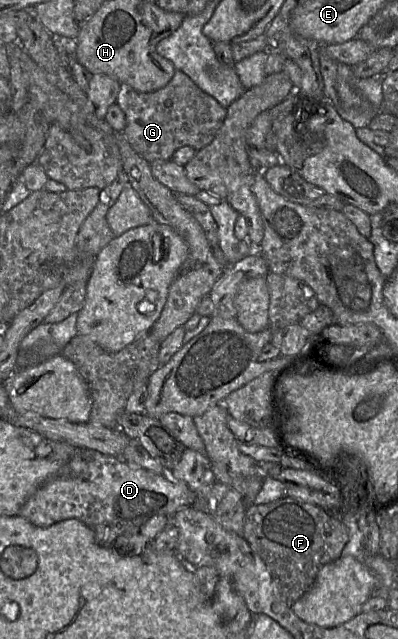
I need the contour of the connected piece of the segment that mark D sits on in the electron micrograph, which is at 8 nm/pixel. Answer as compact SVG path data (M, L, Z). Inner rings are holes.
M92 449L78 450L63 472L41 486L24 503L18 515L38 527L49 527L66 519L78 519L92 529L99 545L111 547L117 537L137 531L152 516L163 514L171 517L178 510L191 506L195 499L196 494L187 484L173 480L169 476L169 471L157 475L141 468L131 467L120 457L105 455Z

